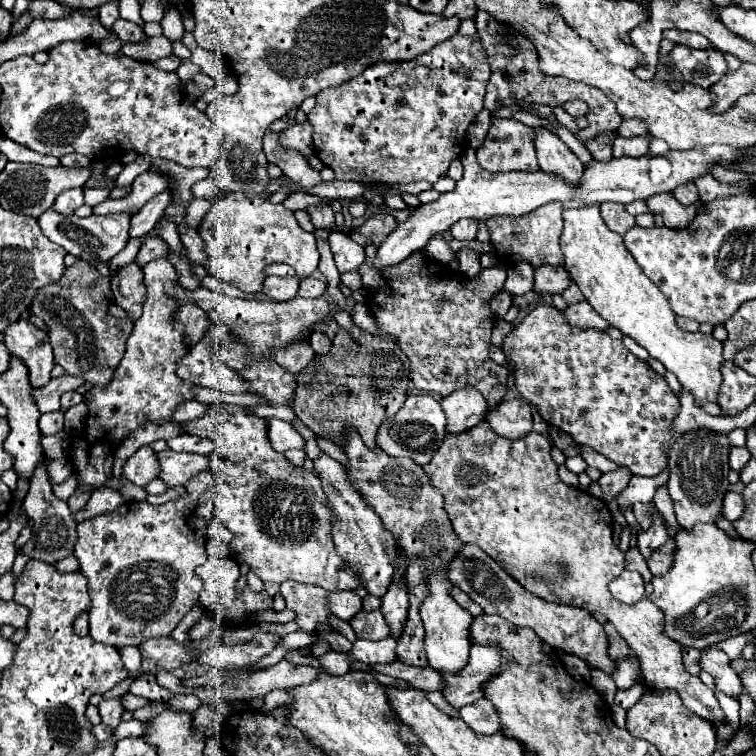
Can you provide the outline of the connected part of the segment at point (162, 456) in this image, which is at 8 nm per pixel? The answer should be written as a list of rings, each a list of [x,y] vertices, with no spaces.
[[[171,449],[157,453],[161,463],[161,479],[169,487],[187,485],[189,479],[199,475],[199,471],[207,471],[211,465],[209,455],[195,455],[195,453],[175,453]]]

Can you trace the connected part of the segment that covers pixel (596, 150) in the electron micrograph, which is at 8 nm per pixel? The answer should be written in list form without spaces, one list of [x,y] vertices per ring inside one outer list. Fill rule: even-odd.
[[[591,139],[591,141],[585,143],[585,147],[591,151],[591,155],[595,157],[595,161],[607,163],[607,161],[613,159],[613,155],[611,155],[611,145],[601,145],[601,143],[597,143],[595,139]]]

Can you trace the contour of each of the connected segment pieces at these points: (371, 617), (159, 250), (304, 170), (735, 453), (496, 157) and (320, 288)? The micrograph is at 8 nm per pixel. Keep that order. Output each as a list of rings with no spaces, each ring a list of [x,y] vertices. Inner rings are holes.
[[[359,611],[349,623],[357,633],[357,637],[363,637],[363,639],[379,641],[391,635],[389,623],[385,623],[385,617],[381,611]]]
[[[161,237],[145,239],[143,245],[141,245],[141,249],[139,249],[139,253],[137,253],[137,257],[135,257],[135,263],[143,267],[143,265],[149,263],[151,259],[157,259],[157,257],[165,255],[167,249],[169,249],[169,247],[167,247],[167,243],[165,243]]]
[[[265,133],[265,137],[263,137],[267,161],[279,165],[287,177],[291,177],[295,183],[299,183],[301,189],[309,189],[309,187],[319,185],[323,181],[321,175],[317,171],[313,171],[309,167],[307,159],[303,159],[297,151],[281,147],[277,141],[277,135],[279,133]]]
[[[733,447],[729,453],[729,467],[739,473],[749,459],[751,459],[751,455],[749,455],[747,447]]]
[[[491,117],[489,133],[487,133],[483,145],[477,149],[477,163],[491,173],[499,173],[499,171],[539,171],[533,137],[535,137],[535,129],[527,127],[525,123],[519,123],[513,117],[507,117],[507,119]]]
[[[305,277],[299,285],[299,295],[301,297],[321,297],[325,293],[325,283],[315,277]]]

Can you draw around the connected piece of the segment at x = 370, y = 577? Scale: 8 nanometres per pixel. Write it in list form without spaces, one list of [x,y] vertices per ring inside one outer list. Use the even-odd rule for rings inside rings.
[[[321,453],[313,463],[319,479],[323,481],[323,491],[327,493],[329,505],[337,517],[337,523],[333,525],[335,549],[343,559],[347,559],[347,563],[355,571],[359,571],[359,575],[365,581],[365,589],[375,597],[383,597],[393,581],[393,573],[397,571],[397,567],[405,567],[397,559],[395,537],[383,527],[383,521],[379,519],[379,515],[375,515],[375,511],[371,511],[365,499],[355,491],[341,463],[331,459],[327,453]]]

